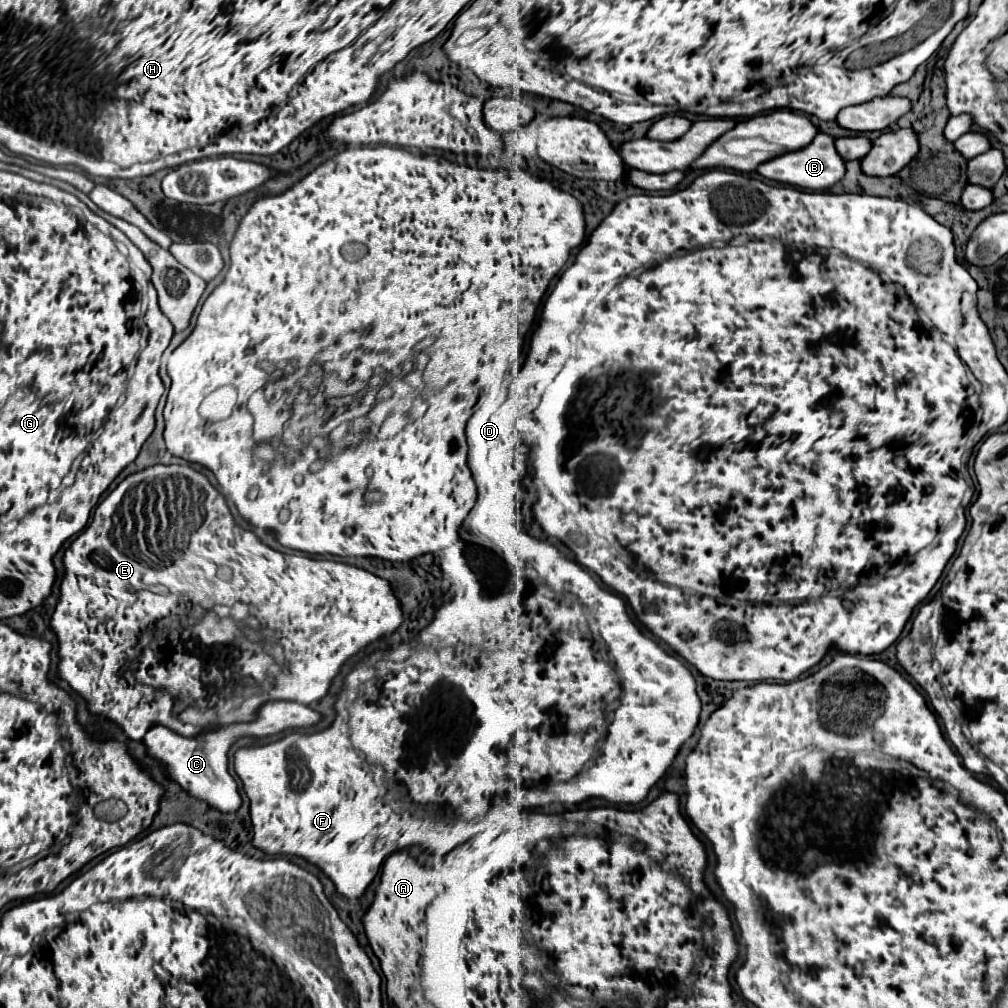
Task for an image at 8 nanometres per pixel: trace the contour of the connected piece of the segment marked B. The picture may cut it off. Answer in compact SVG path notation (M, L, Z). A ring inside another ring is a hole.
M818 133L816 139L808 145L802 147L800 151L792 151L786 155L780 155L768 163L762 163L756 169L762 177L772 179L772 181L780 181L780 183L788 183L800 189L810 189L810 191L820 191L820 189L828 189L834 183L838 183L844 175L846 175L846 161L840 157L840 153L834 147L834 137L828 133Z

